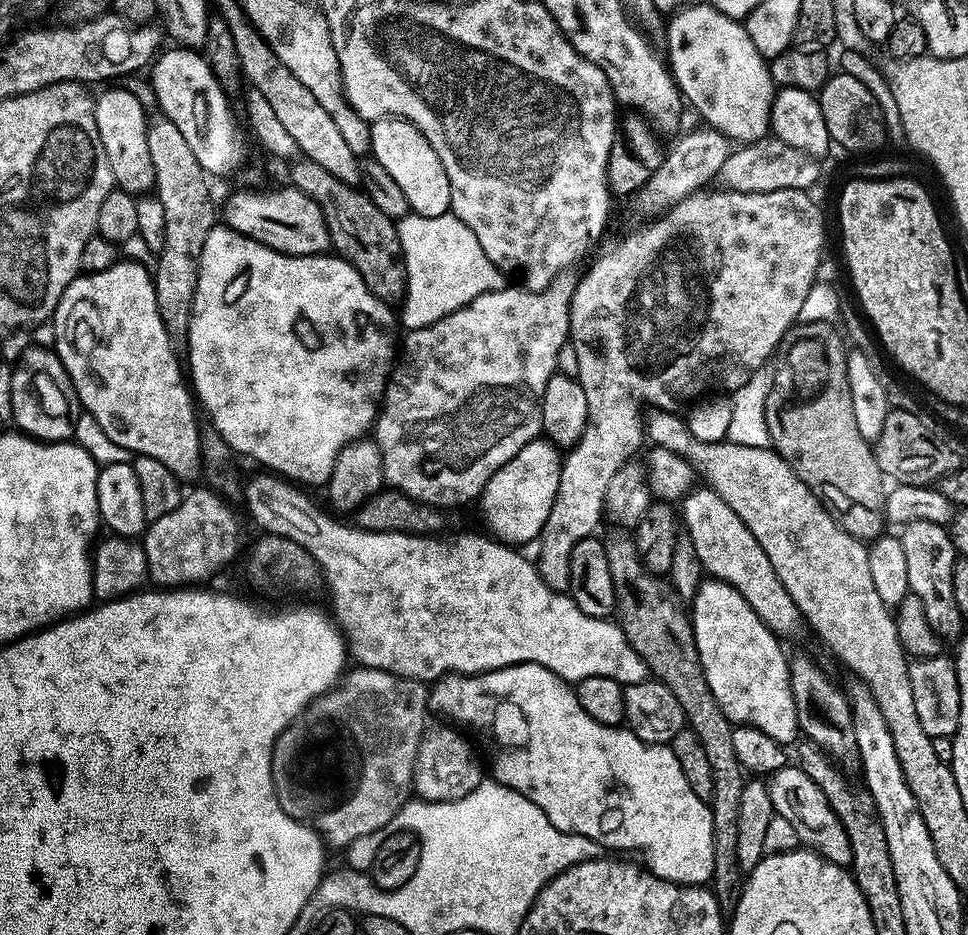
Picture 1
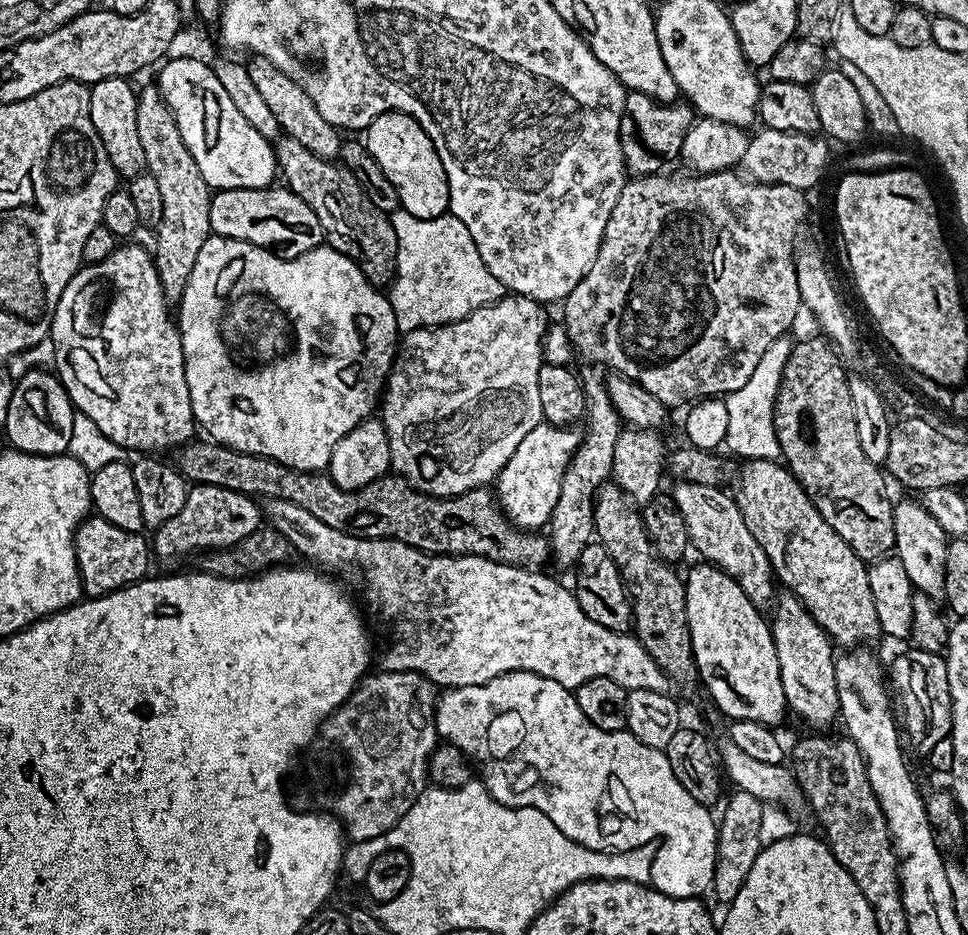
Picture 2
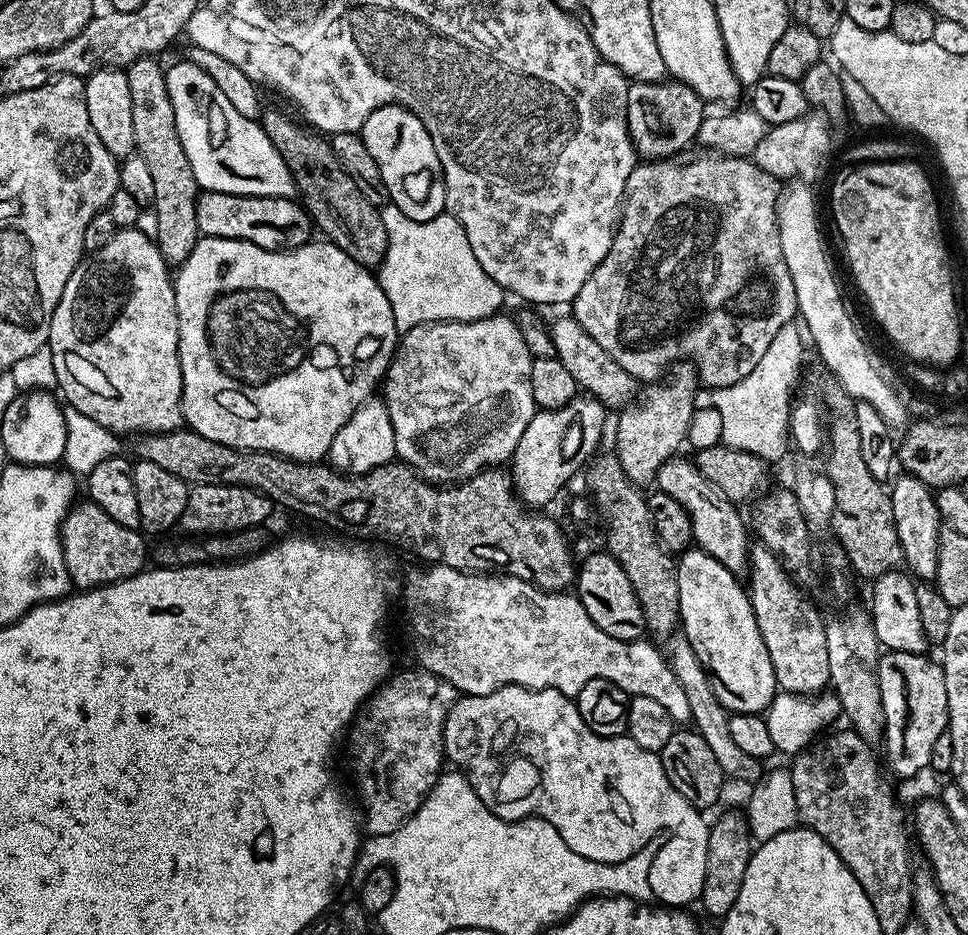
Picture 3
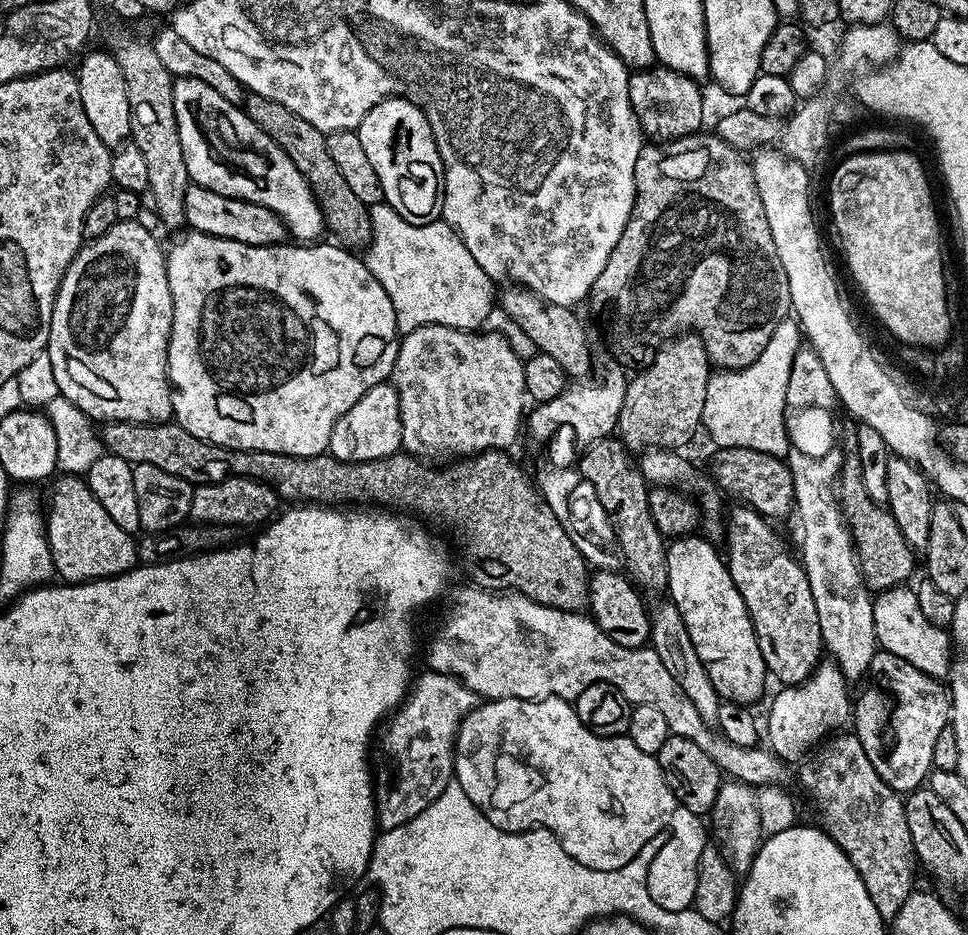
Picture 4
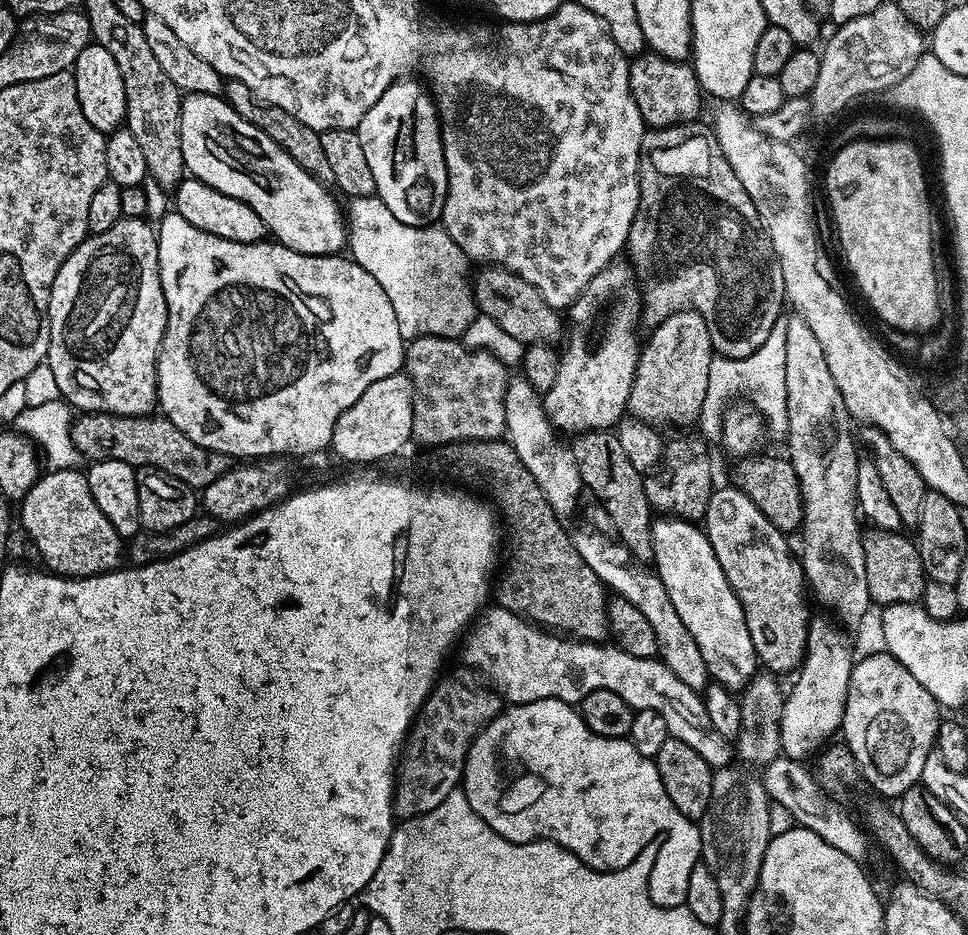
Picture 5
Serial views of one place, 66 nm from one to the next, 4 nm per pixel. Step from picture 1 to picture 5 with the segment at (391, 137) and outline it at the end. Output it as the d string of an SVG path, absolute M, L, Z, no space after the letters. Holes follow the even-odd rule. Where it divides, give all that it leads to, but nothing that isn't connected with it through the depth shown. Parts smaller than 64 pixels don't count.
M401 78L366 110L355 132L374 174L376 195L398 218L416 228L432 226L443 217L448 171L440 137L440 114L429 89L419 79Z

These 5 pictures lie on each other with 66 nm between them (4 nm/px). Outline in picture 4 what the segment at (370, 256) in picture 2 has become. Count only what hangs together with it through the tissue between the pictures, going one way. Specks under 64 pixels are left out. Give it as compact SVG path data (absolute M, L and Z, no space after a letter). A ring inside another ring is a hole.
M248 94L245 95L242 107L244 113L283 150L286 158L290 158L290 162L294 162L294 166L298 166L298 174L302 174L306 178L306 182L316 199L319 215L324 218L327 231L333 232L337 236L333 237L349 250L367 249L368 245L372 243L372 217L369 205L363 204L354 195L354 190L350 190L350 185L346 183L346 178L342 178L338 166L334 166L334 158L330 158L330 150L326 150L325 133L319 132L314 126L310 126L310 122L306 122L306 118L298 118L298 114L294 114L294 110L286 110L286 106L282 106L282 102L274 102L270 98Z

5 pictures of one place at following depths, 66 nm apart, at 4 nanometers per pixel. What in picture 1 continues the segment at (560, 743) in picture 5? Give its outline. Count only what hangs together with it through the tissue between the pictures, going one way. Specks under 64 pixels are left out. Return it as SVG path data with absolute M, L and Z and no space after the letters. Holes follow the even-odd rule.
M511 664L505 668L499 668L493 672L479 672L476 676L457 676L449 674L440 677L431 685L428 693L428 706L433 713L440 716L449 716L457 725L473 724L476 728L484 728L487 724L492 724L488 732L492 735L492 740L497 744L496 753L492 756L491 779L505 784L510 790L530 798L534 806L538 806L552 820L552 825L558 830L569 832L570 834L582 834L582 838L590 838L594 843L600 845L601 849L621 848L624 852L644 852L648 859L647 871L653 876L669 880L675 884L694 884L704 886L709 883L714 874L714 826L712 825L712 809L709 801L698 798L694 790L686 782L686 774L682 774L682 766L678 766L678 758L674 758L674 750L666 744L647 744L642 742L642 738L629 732L627 727L617 726L611 728L602 722L594 722L576 697L576 689L569 681L562 679L558 674L546 670L546 666L537 664Z

